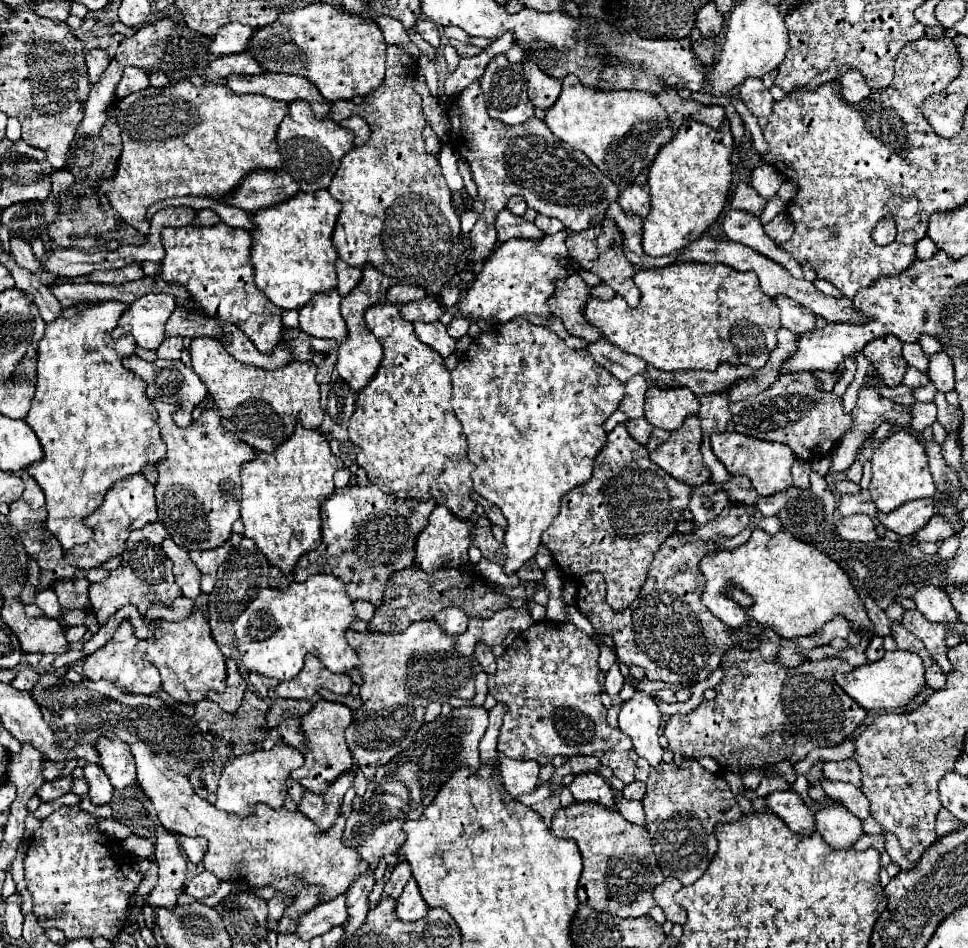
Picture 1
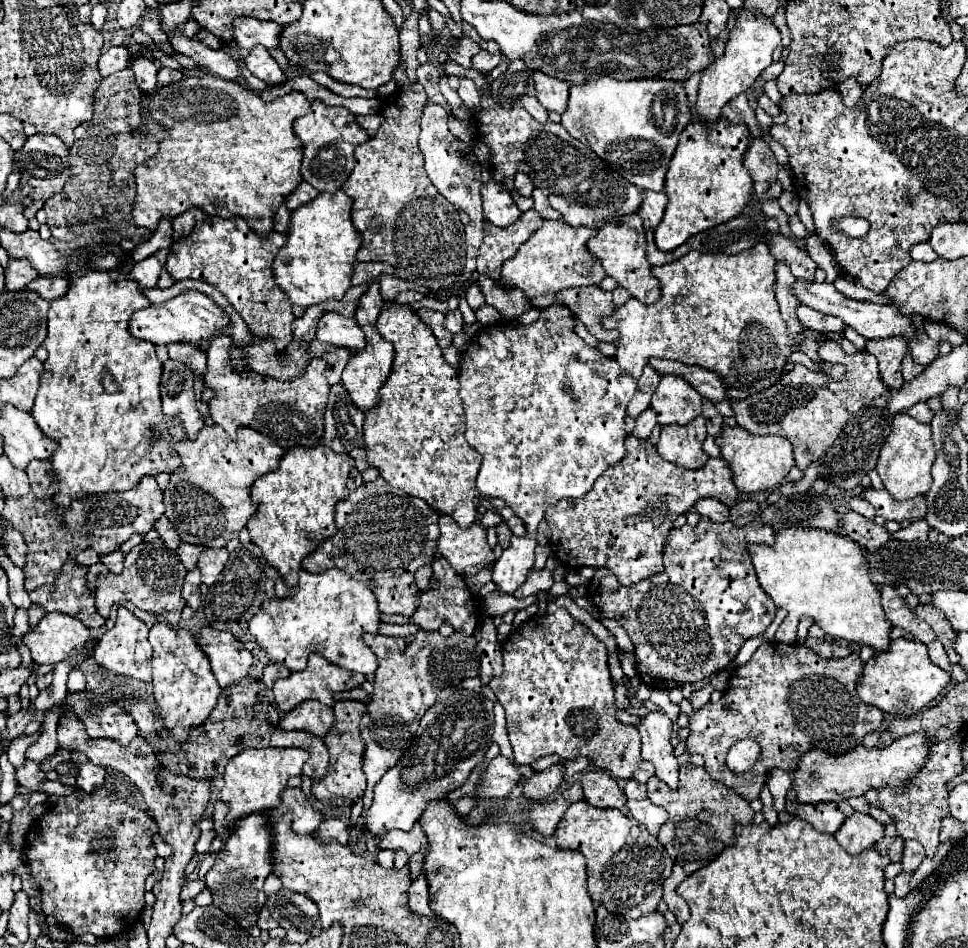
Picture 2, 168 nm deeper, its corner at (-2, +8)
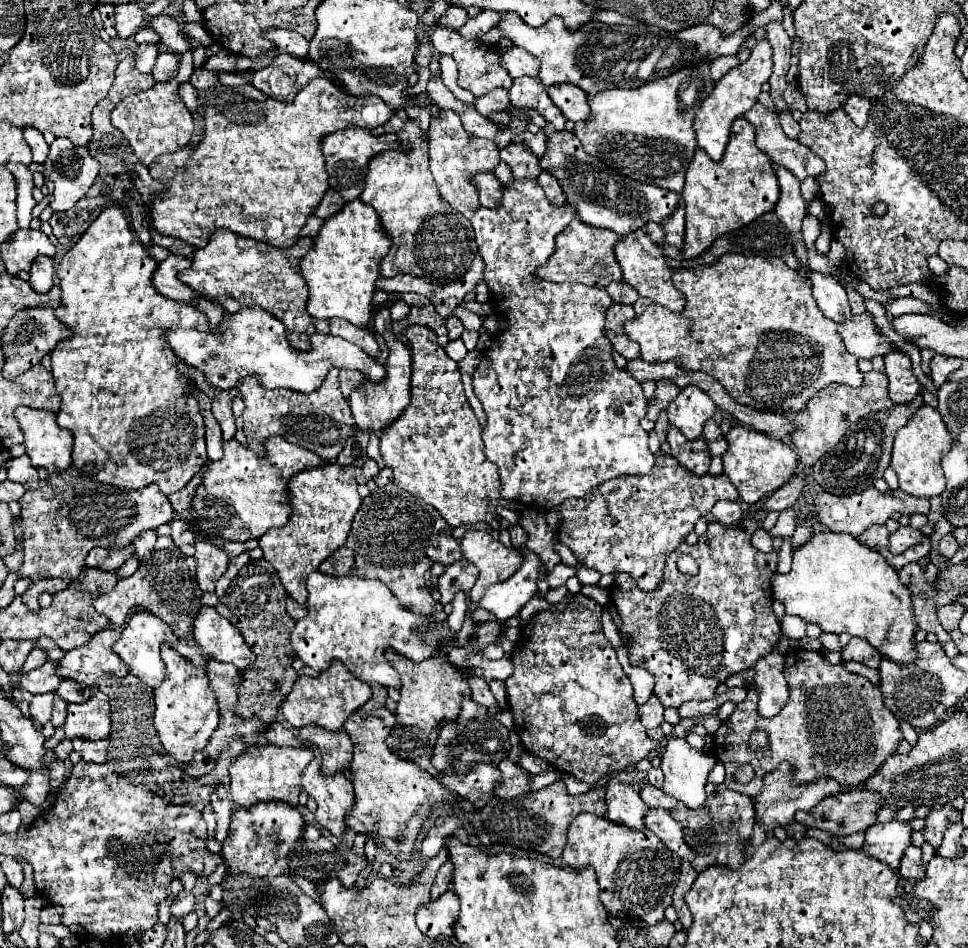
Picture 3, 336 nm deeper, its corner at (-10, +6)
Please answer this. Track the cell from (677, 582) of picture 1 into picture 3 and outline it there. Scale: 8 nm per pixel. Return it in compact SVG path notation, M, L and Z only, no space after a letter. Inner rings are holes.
M744 519L738 525L726 527L722 523L710 523L708 531L700 537L696 545L682 543L668 559L666 559L666 573L662 585L652 591L642 591L634 585L626 573L616 575L616 583L610 587L610 601L620 617L620 635L626 643L628 661L634 667L642 667L656 677L654 695L660 699L664 707L678 709L686 701L704 701L714 699L716 689L720 683L726 683L728 677L734 673L748 669L760 657L768 655L778 639L780 639L780 621L772 611L772 591L770 591L770 575L776 573L778 555L760 553L752 547L750 537L758 529L754 519ZM682 553L690 553L696 563L700 565L698 575L690 577L678 571L676 559ZM626 637L632 637L628 643Z

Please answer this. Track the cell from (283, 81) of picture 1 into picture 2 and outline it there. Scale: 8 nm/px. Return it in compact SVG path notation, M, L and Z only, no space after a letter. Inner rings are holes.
M178 33L170 37L170 43L174 45L176 51L192 57L196 63L204 65L214 75L224 77L224 79L232 79L236 83L246 81L242 75L242 69L240 69L240 61L236 61L224 49L210 49L204 43L200 43L198 39L188 39L188 37L178 35Z

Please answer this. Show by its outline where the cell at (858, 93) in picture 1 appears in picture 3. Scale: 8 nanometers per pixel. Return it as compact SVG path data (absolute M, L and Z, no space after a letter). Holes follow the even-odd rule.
M850 95L848 101L844 103L844 109L848 113L848 117L858 125L858 127L866 127L868 121L868 111L870 111L870 101L862 99L858 95Z

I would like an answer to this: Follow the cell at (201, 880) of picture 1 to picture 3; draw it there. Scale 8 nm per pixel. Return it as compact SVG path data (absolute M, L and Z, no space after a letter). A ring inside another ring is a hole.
M182 891L182 893L178 893L178 897L172 901L172 905L170 905L170 913L172 913L172 917L176 917L178 921L182 921L192 909L194 909L194 895L190 893L190 891Z

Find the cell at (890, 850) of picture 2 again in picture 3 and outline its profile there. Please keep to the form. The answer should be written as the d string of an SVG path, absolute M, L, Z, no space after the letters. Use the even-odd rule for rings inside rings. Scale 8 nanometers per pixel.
M910 845L910 847L906 849L906 853L904 853L904 857L902 857L902 865L900 865L900 875L902 875L902 879L918 883L918 881L922 881L924 875L926 875L924 869L926 869L926 867L924 867L924 863L922 863L922 851L920 851L920 847Z

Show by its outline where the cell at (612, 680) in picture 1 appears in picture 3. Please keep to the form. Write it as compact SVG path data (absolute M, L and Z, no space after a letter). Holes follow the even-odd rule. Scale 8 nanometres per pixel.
M650 699L648 703L640 705L640 721L644 723L646 729L662 725L662 721L664 721L664 707L660 705L658 699Z

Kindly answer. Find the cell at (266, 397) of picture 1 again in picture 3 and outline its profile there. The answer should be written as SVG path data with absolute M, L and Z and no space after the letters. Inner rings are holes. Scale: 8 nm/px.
M334 369L330 371L324 385L310 395L296 393L290 389L266 389L258 383L256 377L242 379L242 383L236 385L236 389L240 391L240 397L246 403L246 409L242 415L244 433L248 439L248 447L256 455L262 455L262 447L268 437L280 435L294 445L308 447L310 451L318 453L326 461L328 459L334 461L336 455L346 445L346 439L352 435L354 419L352 419L348 401L340 393L338 371L334 371Z

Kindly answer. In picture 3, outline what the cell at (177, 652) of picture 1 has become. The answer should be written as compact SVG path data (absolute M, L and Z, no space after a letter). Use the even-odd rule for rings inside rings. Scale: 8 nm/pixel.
M162 645L162 661L166 665L164 681L154 689L154 729L164 751L178 763L188 765L196 751L202 751L218 727L218 703L208 685L204 667L194 667L188 659L178 655L170 645Z

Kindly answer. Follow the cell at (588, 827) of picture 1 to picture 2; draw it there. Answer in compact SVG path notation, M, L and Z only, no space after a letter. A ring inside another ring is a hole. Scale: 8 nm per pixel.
M582 799L570 805L560 819L556 827L556 839L560 849L576 849L584 853L588 871L588 895L596 905L604 905L610 913L620 913L630 919L656 911L656 905L662 899L662 883L672 873L674 863L670 861L670 855L660 845L660 841L646 833L644 825L638 825L638 821L626 817L620 809L594 809L594 805Z

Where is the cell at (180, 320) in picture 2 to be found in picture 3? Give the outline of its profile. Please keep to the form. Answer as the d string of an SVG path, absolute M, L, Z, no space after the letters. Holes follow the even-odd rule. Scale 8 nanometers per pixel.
M260 307L244 309L234 315L224 315L218 333L212 331L200 333L196 329L174 329L168 331L166 339L180 359L204 371L210 383L218 389L232 389L238 381L242 381L242 377L258 375L260 383L268 389L284 387L308 395L310 391L316 391L322 385L332 367L360 371L372 383L380 383L386 377L384 365L370 359L360 347L342 337L316 333L310 337L312 345L310 351L294 349L288 343L288 333L284 323L280 323L276 317L268 315Z

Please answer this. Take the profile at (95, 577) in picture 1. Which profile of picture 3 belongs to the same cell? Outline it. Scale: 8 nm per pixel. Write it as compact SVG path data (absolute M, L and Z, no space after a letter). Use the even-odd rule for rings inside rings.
M144 531L138 539L134 539L134 555L138 555L140 559L144 555L148 555L152 549L154 549L154 543L156 543L156 531Z

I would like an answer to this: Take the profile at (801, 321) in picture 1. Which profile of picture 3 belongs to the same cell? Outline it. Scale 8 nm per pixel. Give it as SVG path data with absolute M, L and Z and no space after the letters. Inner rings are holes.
M868 311L862 315L854 315L846 323L838 325L838 333L844 339L846 349L860 359L872 359L876 355L884 357L890 351L898 349L886 335L880 333L874 323L874 315Z

